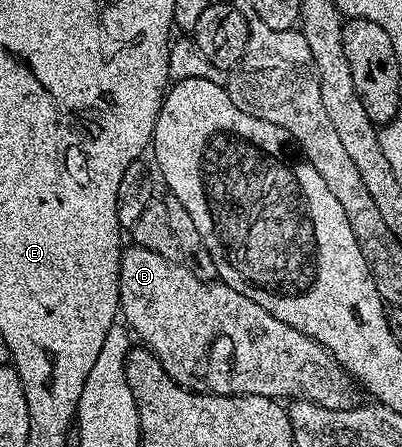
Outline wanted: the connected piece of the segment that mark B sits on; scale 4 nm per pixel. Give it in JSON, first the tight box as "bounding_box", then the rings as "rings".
{"bounding_box":[119,243,356,409],"rings":[[[134,243],[128,244],[124,248],[123,258],[119,260],[119,312],[126,328],[135,337],[136,335],[139,336],[144,342],[139,341],[155,354],[158,368],[186,392],[216,393],[217,395],[265,395],[276,399],[287,397],[286,399],[291,401],[312,401],[321,407],[329,407],[330,409],[349,409],[356,404],[356,386],[353,384],[353,379],[340,367],[335,356],[325,347],[321,347],[321,343],[301,335],[301,331],[281,323],[281,319],[273,319],[273,315],[269,315],[269,311],[265,311],[265,307],[257,307],[257,303],[253,303],[253,299],[245,299],[245,295],[233,291],[233,287],[222,284],[218,280],[202,281],[197,279],[197,276],[191,274],[178,260],[157,255],[157,251],[149,251]]]}

